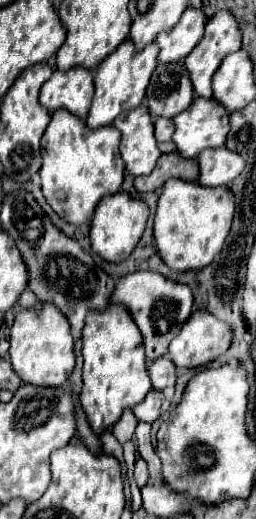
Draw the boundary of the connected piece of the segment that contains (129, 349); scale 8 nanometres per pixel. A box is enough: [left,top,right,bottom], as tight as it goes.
[81,304,151,436]

